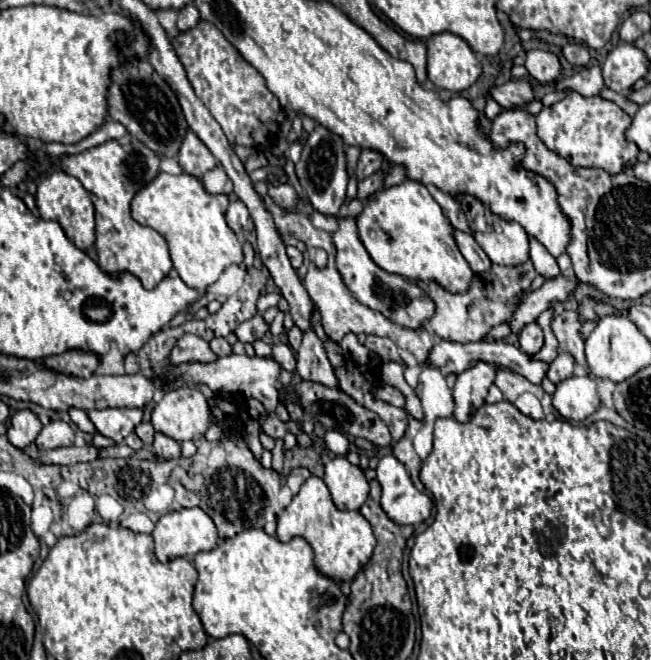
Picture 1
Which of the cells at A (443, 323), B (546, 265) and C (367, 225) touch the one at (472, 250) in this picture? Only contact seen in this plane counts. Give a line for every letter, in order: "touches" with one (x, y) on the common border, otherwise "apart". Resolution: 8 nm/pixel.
A: touches (485, 272)
B: apart
C: touches (463, 255)

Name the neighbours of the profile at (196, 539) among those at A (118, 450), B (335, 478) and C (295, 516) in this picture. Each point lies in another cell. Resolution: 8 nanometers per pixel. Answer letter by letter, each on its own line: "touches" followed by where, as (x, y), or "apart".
A: apart
B: apart
C: apart

